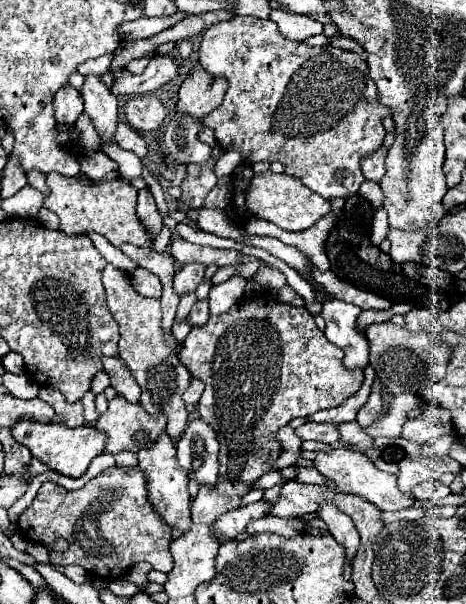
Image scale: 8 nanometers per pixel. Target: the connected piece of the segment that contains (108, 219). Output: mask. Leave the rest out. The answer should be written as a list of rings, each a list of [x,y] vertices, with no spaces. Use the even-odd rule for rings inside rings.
[[[48,175],[48,197],[44,199],[44,207],[54,211],[60,217],[60,231],[66,235],[72,233],[100,233],[112,245],[120,247],[122,243],[132,243],[138,247],[152,245],[146,229],[136,217],[136,203],[138,191],[136,187],[116,181],[100,181],[94,183],[88,177],[64,177],[64,175]]]

